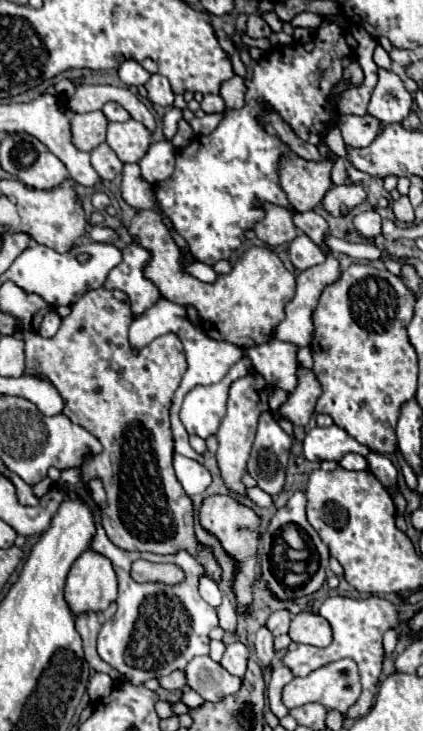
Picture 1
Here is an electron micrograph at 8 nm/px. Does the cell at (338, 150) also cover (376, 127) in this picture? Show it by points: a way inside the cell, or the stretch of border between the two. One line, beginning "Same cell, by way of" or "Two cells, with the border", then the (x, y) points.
Two cells, with the border (336, 123), (337, 126), (340, 128), (342, 132), (342, 138), (344, 138), (344, 142), (347, 145)

